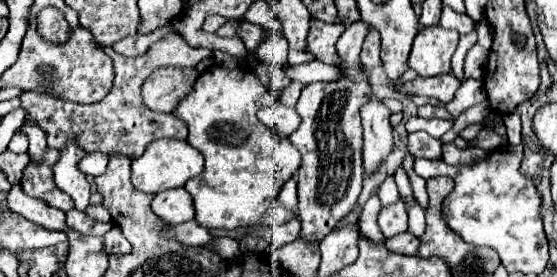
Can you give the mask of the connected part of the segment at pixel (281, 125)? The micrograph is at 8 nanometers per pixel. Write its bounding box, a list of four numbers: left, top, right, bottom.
[257,104,301,136]

